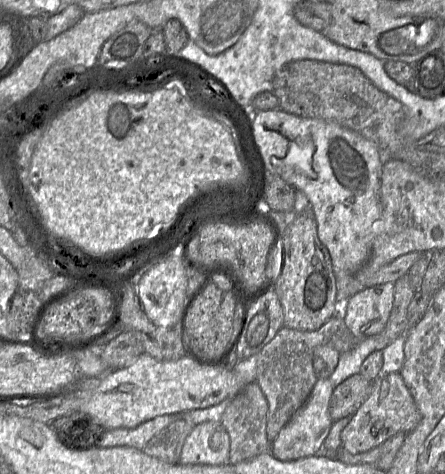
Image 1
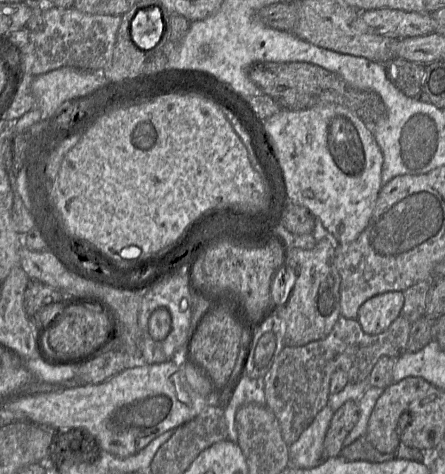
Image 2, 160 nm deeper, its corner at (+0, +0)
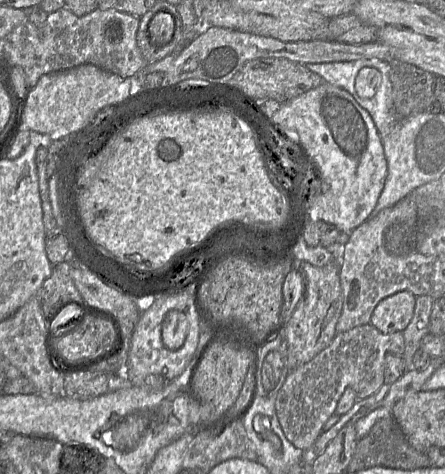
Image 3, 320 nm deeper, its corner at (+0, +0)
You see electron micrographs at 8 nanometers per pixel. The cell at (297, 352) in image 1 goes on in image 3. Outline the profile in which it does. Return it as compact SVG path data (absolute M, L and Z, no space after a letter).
M371 324L355 327L336 334L332 343L309 362L291 370L275 397L275 410L286 438L298 449L307 450L321 434L321 429L331 415L347 387L351 387L357 399L375 393L384 384L384 368L387 355L403 357L405 341L403 332L384 334Z

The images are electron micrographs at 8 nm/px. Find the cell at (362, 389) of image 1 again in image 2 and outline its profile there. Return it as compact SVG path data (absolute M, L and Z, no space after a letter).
M349 400L337 409L324 439L324 458L339 457L344 440L359 418L358 400Z

